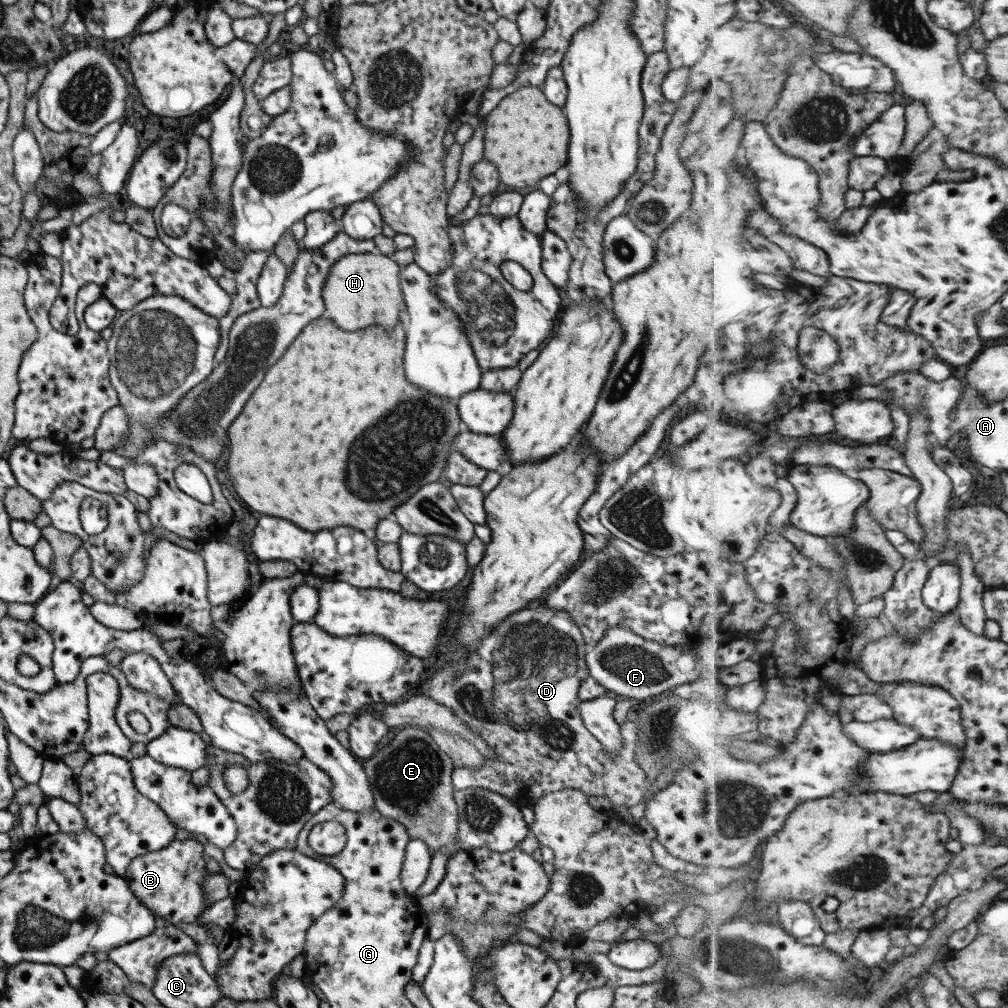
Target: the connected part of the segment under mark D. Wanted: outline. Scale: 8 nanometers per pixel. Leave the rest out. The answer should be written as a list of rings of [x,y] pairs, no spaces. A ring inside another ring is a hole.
[[[539,605],[536,608],[531,609],[519,609],[513,614],[507,616],[505,620],[501,622],[491,630],[491,634],[487,634],[487,638],[479,640],[479,646],[471,652],[467,652],[465,660],[459,662],[459,664],[444,664],[443,667],[437,669],[425,684],[421,686],[419,691],[421,694],[433,699],[433,701],[443,705],[444,708],[451,710],[462,721],[462,724],[466,725],[470,731],[477,734],[482,740],[486,741],[486,744],[490,745],[490,748],[494,749],[494,752],[498,754],[495,762],[489,762],[484,758],[483,764],[477,769],[467,768],[454,768],[450,775],[452,788],[454,791],[462,790],[465,788],[481,788],[496,793],[497,795],[505,796],[509,798],[519,809],[523,806],[531,807],[532,804],[541,795],[553,793],[562,789],[576,789],[583,794],[589,796],[607,796],[611,801],[610,808],[612,810],[619,810],[619,808],[631,808],[635,806],[641,797],[644,795],[644,789],[648,785],[648,780],[644,776],[644,770],[640,768],[634,760],[634,747],[639,744],[637,741],[637,727],[630,721],[630,717],[621,726],[619,726],[619,732],[623,740],[623,747],[621,751],[615,757],[609,757],[602,750],[602,747],[596,742],[595,738],[585,729],[583,722],[581,721],[580,714],[577,711],[577,704],[580,700],[577,698],[577,690],[579,690],[579,684],[581,680],[589,677],[589,671],[587,671],[586,662],[584,659],[587,651],[585,646],[585,640],[581,631],[577,628],[577,625],[573,623],[571,616],[563,611],[555,611],[551,607],[545,607],[545,605]]]

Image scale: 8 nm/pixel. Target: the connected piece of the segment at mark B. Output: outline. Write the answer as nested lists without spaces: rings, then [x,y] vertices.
[[[173,838],[165,849],[136,857],[129,862],[121,878],[127,881],[130,892],[149,909],[153,918],[162,917],[175,926],[179,922],[197,924],[208,931],[211,924],[203,924],[197,920],[198,915],[206,909],[203,900],[203,875],[207,873],[207,869],[203,854],[202,845],[197,841]]]

